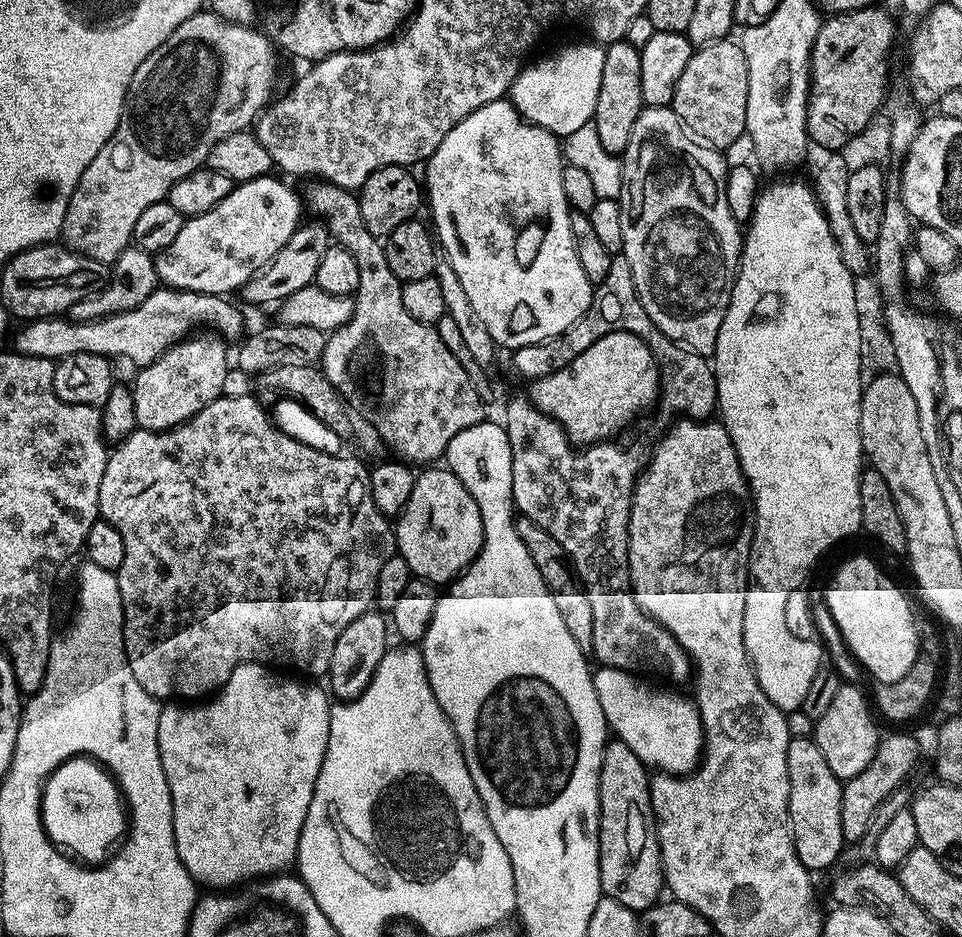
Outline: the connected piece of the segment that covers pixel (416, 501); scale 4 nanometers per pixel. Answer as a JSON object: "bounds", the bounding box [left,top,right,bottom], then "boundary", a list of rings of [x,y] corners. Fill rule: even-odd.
{"bounds":[394,466,484,586],"boundary":[[[428,466],[417,475],[414,490],[410,490],[406,506],[400,511],[399,516],[395,517],[394,531],[396,551],[399,556],[406,558],[406,566],[410,566],[413,577],[426,580],[433,586],[444,586],[455,581],[460,573],[465,572],[474,563],[484,545],[484,527],[478,502],[470,498],[470,490],[466,490],[459,478],[444,466]]]}

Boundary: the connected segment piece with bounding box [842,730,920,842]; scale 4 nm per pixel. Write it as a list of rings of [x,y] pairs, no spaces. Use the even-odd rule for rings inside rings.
[[[896,730],[893,736],[885,735],[876,748],[874,758],[870,758],[870,766],[862,770],[854,778],[843,781],[842,794],[842,834],[845,841],[859,842],[867,832],[871,820],[882,802],[890,798],[898,789],[905,787],[908,775],[916,768],[920,760],[920,744],[904,730]]]

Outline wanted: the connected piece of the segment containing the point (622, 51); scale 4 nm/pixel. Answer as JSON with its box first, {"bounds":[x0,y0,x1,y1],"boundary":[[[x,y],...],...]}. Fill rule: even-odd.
{"bounds":[594,39,646,154],"boundary":[[[626,39],[616,40],[604,48],[604,69],[602,86],[598,90],[594,123],[598,130],[598,139],[608,152],[622,154],[627,150],[634,122],[638,122],[640,113],[646,105],[642,98],[642,66],[640,49],[630,46]]]}

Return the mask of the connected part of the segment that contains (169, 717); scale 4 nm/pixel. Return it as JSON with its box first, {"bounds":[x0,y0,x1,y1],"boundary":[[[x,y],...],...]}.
{"bounds":[158,664,330,890],"boundary":[[[239,664],[219,692],[207,702],[200,702],[195,706],[168,702],[161,707],[158,718],[158,754],[162,770],[166,774],[166,782],[170,786],[174,814],[174,842],[178,858],[182,858],[186,870],[197,885],[204,887],[205,884],[205,889],[208,890],[232,890],[261,878],[287,873],[295,865],[302,826],[306,822],[306,810],[310,810],[310,798],[314,798],[318,770],[322,770],[330,738],[330,696],[325,689],[324,693],[316,684],[319,683],[305,682],[288,674],[277,674],[271,667],[263,664]]]}

